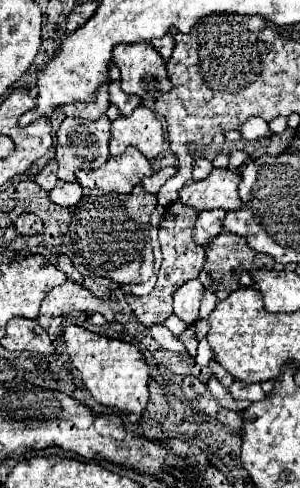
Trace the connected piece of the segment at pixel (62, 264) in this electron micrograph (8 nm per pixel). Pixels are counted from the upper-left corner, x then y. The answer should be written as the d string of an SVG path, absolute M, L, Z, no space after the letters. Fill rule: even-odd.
M59 255L59 259L57 259L57 269L59 271L63 271L71 281L75 281L75 283L81 283L83 281L83 277L81 277L81 273L73 267L73 263L69 261L69 257L65 257L65 255Z

